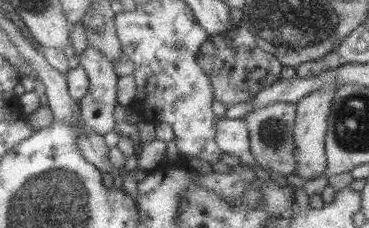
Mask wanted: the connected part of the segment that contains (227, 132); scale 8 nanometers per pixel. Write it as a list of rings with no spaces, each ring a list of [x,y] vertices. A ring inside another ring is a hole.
[[[244,118],[221,119],[216,140],[224,153],[238,157],[241,163],[258,164],[251,150],[251,134]]]

